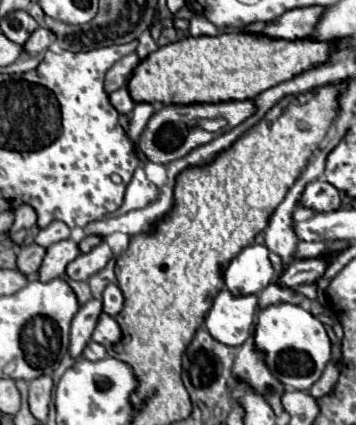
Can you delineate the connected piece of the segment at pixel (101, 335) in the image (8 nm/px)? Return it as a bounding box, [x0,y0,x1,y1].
[92,314,122,348]

